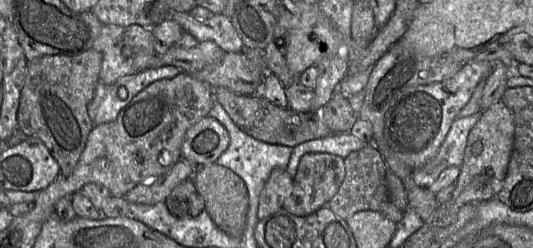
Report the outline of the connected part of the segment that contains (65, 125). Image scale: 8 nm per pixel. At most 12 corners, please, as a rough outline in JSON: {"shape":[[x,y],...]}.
{"shape":[[101,53],[27,61],[18,129],[64,176],[94,126]]}

